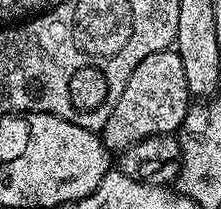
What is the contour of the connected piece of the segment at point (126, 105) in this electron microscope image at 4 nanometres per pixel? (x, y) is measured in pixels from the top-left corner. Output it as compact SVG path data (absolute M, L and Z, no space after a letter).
M174 50L149 54L149 58L142 60L137 70L129 74L129 82L125 82L125 94L121 94L117 106L113 106L113 114L109 114L109 122L105 122L101 129L103 145L112 153L122 154L150 136L170 136L178 133L191 99L192 94L186 86L184 63L178 54Z

